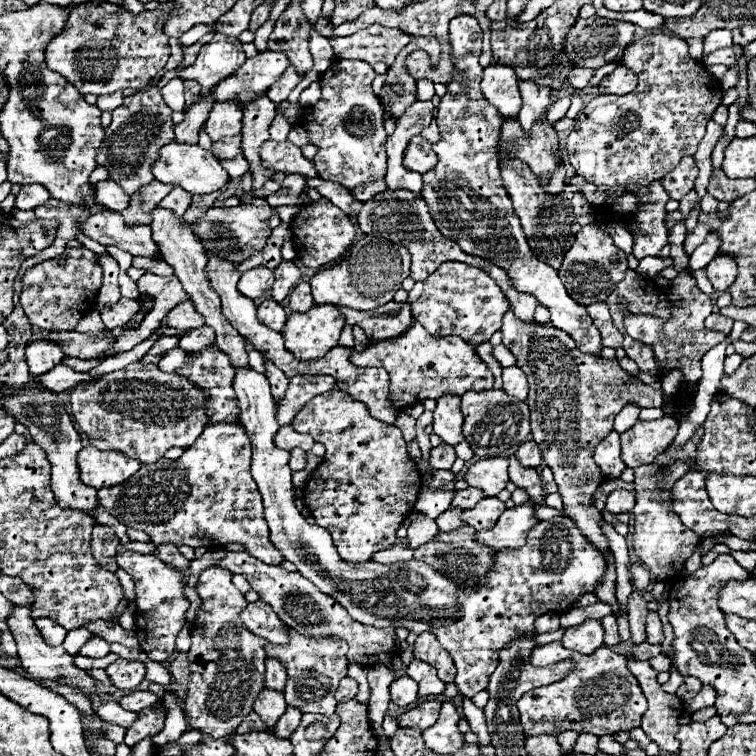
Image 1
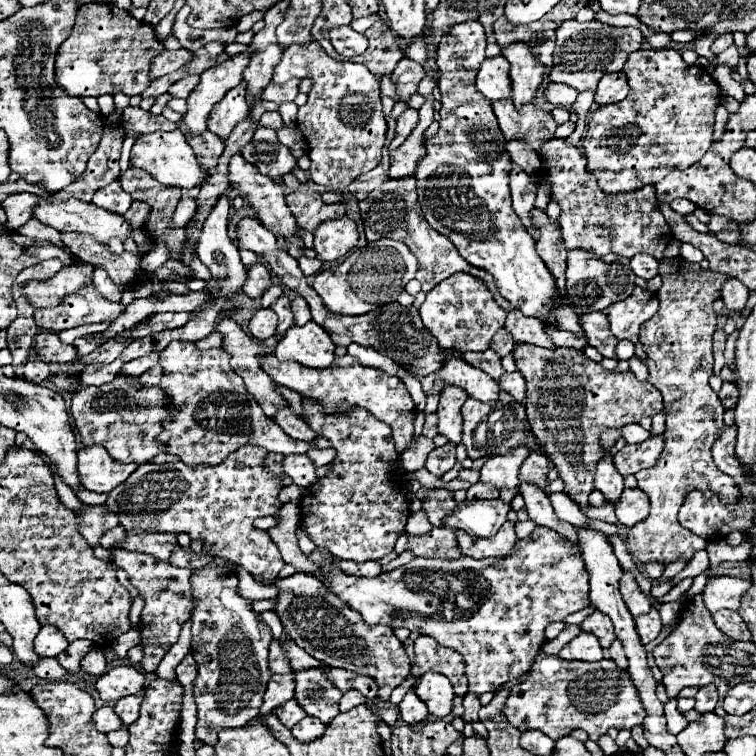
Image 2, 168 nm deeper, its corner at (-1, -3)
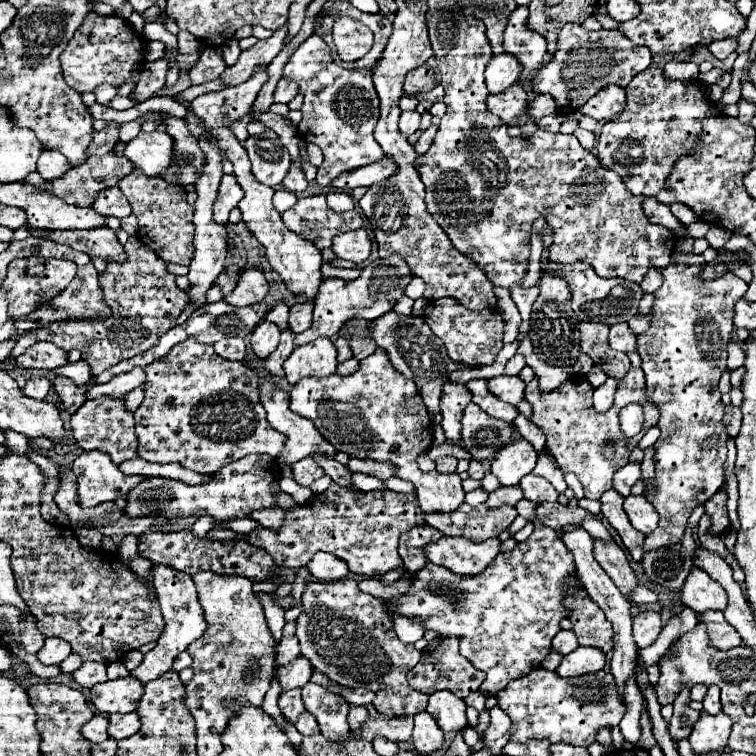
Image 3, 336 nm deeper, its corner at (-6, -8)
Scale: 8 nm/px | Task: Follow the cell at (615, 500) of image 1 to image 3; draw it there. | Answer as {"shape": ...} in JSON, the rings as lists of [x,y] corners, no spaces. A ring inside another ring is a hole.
{"shape":[[[630,495],[628,499],[624,499],[624,511],[632,527],[642,531],[644,535],[650,535],[658,525],[658,513],[644,495]]]}

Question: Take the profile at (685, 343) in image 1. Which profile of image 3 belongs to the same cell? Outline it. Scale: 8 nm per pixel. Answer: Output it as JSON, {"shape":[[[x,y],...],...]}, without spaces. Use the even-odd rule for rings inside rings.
{"shape":[[[674,251],[672,253],[672,259],[670,259],[670,265],[662,271],[662,277],[664,277],[664,283],[662,287],[654,293],[654,305],[652,305],[652,319],[650,319],[650,327],[646,333],[638,335],[638,353],[642,357],[642,371],[646,375],[646,397],[650,403],[654,403],[658,409],[660,409],[660,421],[658,421],[658,429],[662,431],[660,433],[660,439],[654,443],[654,463],[656,463],[656,489],[646,489],[644,495],[650,499],[650,503],[656,507],[658,515],[660,515],[660,523],[658,527],[646,537],[644,541],[644,551],[654,551],[658,547],[664,547],[668,543],[680,543],[682,535],[684,535],[684,529],[688,525],[688,517],[692,515],[692,509],[698,507],[700,503],[706,503],[722,485],[724,485],[724,461],[726,461],[726,441],[728,441],[728,433],[726,433],[726,427],[722,423],[722,417],[724,417],[724,403],[722,403],[722,393],[718,391],[718,381],[722,377],[722,373],[726,371],[726,351],[728,351],[728,341],[730,341],[730,333],[732,333],[732,327],[734,327],[734,303],[746,293],[748,285],[738,279],[734,273],[728,275],[728,277],[720,277],[720,279],[714,279],[714,283],[704,283],[698,275],[700,275],[700,267],[704,265],[704,257],[702,255],[694,255],[694,253],[680,253],[680,251]]]}

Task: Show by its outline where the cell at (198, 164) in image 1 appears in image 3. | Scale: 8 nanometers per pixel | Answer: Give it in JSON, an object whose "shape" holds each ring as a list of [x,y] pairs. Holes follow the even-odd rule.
{"shape":[[[152,131],[152,133],[138,133],[126,149],[124,155],[136,163],[136,167],[150,175],[158,177],[160,171],[164,171],[170,161],[172,161],[172,137],[162,131]]]}

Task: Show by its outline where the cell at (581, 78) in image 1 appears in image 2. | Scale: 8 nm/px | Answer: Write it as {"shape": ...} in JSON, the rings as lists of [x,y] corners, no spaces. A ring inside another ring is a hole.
{"shape":[[[551,82],[549,88],[547,88],[547,92],[545,92],[545,96],[547,96],[547,100],[549,100],[551,104],[565,106],[565,108],[569,108],[569,106],[575,102],[577,94],[579,94],[579,92],[575,92],[575,88],[565,86],[565,84],[555,84],[555,82]]]}

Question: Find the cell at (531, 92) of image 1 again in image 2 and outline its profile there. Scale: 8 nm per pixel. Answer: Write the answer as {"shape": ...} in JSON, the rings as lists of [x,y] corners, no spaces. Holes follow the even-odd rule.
{"shape":[[[517,42],[503,50],[503,56],[511,64],[511,82],[513,82],[513,94],[511,100],[517,108],[525,104],[533,104],[537,98],[537,90],[543,82],[543,66],[531,58],[531,52],[525,44]]]}

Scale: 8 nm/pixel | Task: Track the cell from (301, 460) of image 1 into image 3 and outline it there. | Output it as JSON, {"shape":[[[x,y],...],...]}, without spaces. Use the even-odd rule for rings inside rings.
{"shape":[[[300,459],[298,463],[292,465],[292,473],[294,473],[294,481],[302,487],[312,485],[316,479],[324,475],[322,467],[314,459]]]}

